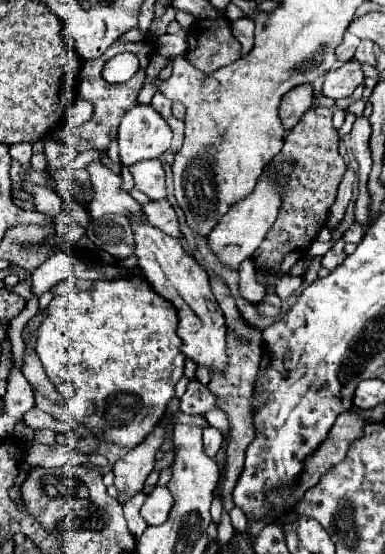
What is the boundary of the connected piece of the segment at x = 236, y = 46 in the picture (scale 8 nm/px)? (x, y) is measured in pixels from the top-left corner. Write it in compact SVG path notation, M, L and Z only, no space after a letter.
M198 19L188 29L188 61L202 73L212 73L240 59L240 43L230 33L228 19Z

